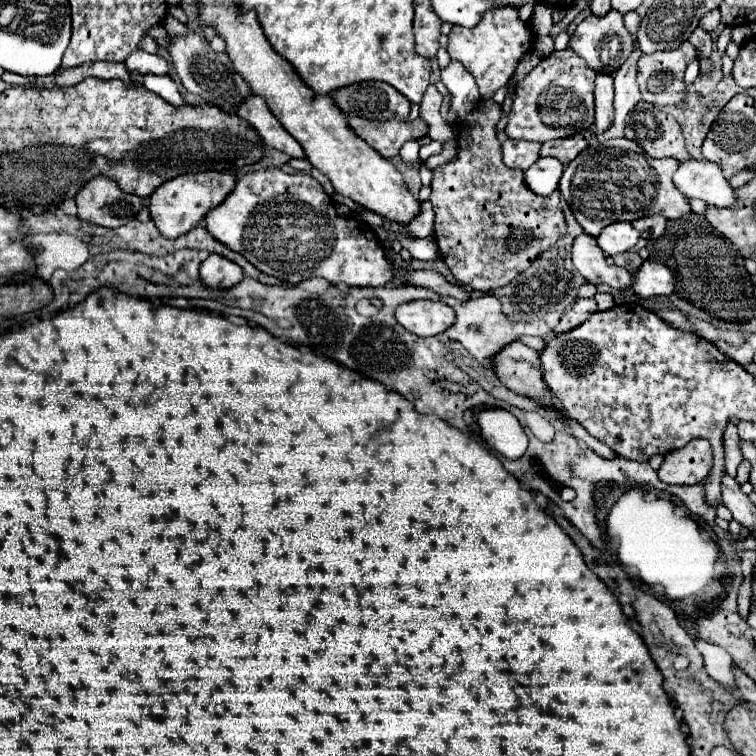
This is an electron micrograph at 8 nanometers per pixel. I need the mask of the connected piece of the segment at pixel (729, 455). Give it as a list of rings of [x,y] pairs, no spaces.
[[[733,422],[727,424],[725,430],[725,470],[729,476],[736,476],[737,464],[743,462],[743,454],[739,448],[739,436],[737,436],[737,426]]]

